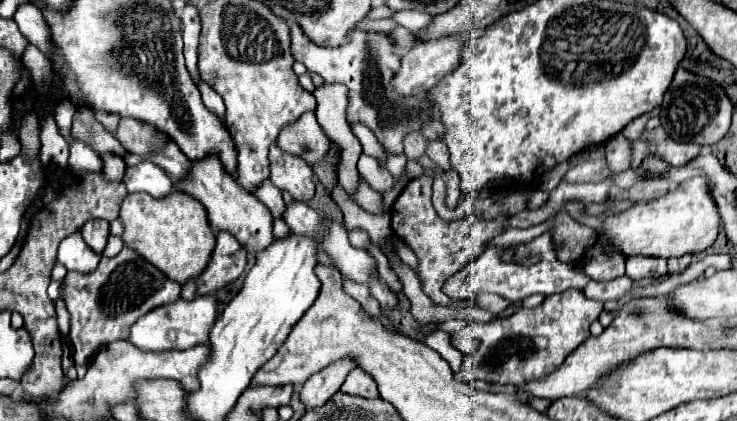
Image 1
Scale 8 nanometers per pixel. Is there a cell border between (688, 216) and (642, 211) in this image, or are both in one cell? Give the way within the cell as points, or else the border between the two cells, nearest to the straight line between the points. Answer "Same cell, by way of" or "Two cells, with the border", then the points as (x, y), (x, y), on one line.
Same cell, by way of (665, 220)

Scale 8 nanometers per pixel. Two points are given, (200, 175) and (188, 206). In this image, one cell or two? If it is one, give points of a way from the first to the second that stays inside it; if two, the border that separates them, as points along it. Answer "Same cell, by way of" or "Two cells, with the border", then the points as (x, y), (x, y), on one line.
Two cells, with the border (181, 191), (185, 191), (193, 196), (193, 198), (196, 198), (202, 204), (202, 207), (206, 208), (209, 224), (213, 228), (214, 233), (216, 233)

